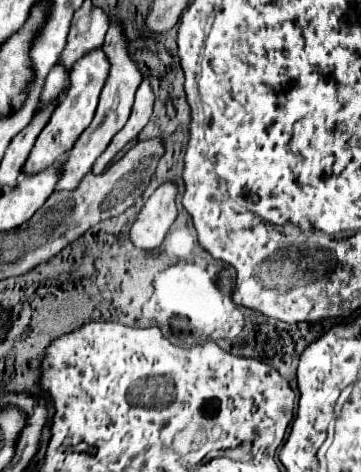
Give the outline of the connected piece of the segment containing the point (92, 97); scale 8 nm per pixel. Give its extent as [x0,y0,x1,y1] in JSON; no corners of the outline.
[24,47,110,175]

